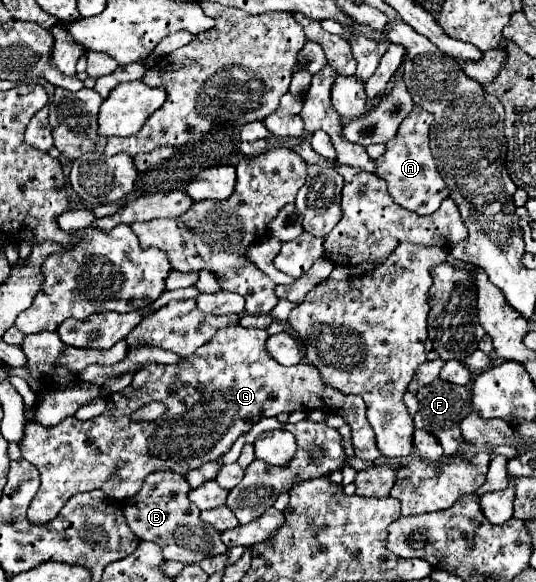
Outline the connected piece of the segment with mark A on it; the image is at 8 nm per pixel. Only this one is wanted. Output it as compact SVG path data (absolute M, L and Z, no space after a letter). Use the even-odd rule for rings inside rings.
M415 106L413 112L403 120L397 136L385 144L385 154L375 160L377 176L387 182L393 200L397 200L399 206L417 214L433 214L441 206L441 202L449 198L447 184L443 182L429 148L431 122L433 116L429 116L429 112L425 112L421 106Z

